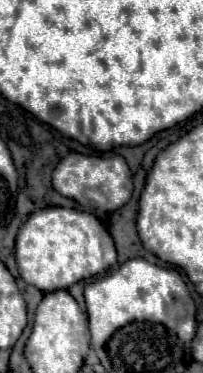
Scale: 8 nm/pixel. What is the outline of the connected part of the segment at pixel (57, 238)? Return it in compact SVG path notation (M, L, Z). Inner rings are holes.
M50 206L30 214L26 224L18 230L16 264L28 284L42 292L52 292L108 270L116 264L116 248L108 230L94 214Z

